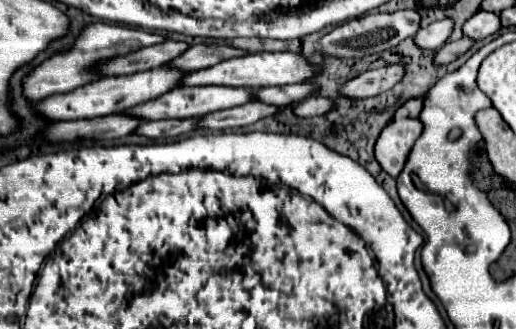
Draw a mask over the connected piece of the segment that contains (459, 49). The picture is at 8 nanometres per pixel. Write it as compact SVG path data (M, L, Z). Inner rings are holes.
M461 37L459 41L451 41L451 43L445 43L439 53L435 55L435 63L451 63L455 61L459 55L463 55L467 49L471 49L475 41L471 37Z

